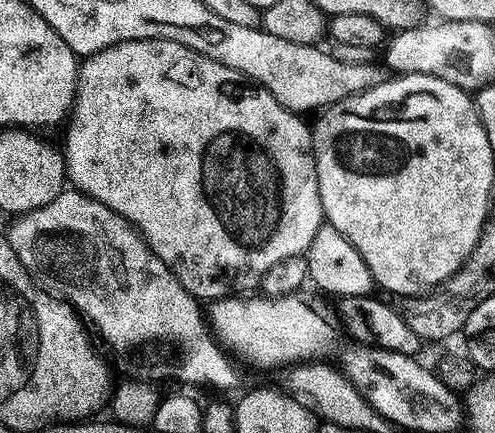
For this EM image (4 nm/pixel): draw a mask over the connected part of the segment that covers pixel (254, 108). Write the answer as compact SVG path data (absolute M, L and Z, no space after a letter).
M129 40L128 42L120 42L119 44L108 46L99 52L93 52L90 56L85 57L85 59L81 61L78 70L78 88L74 91L74 100L68 113L68 123L65 125L65 128L67 127L66 148L64 147L66 179L77 191L90 197L91 200L108 206L108 210L112 210L116 215L121 216L122 219L129 222L129 224L136 229L139 236L146 241L146 244L149 246L151 252L154 253L154 256L160 258L160 262L164 262L164 266L168 266L170 273L182 283L184 290L188 290L195 300L199 302L213 302L216 300L224 300L226 297L235 294L250 294L261 285L264 274L268 274L268 269L270 269L275 262L280 262L280 258L290 258L292 256L305 254L308 250L308 246L312 242L312 238L316 238L316 230L320 230L320 226L324 223L322 203L320 202L320 190L318 189L318 175L316 174L316 166L314 165L312 128L309 123L306 125L302 120L305 119L303 119L299 113L292 112L280 102L276 102L276 98L268 89L259 88L257 84L247 80L243 72L232 70L232 66L224 66L220 62L216 62L212 58L208 58L188 46L184 46L180 42L172 42L171 40Z

